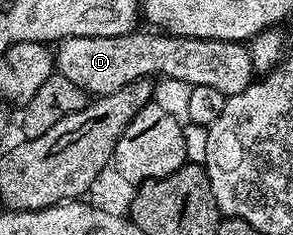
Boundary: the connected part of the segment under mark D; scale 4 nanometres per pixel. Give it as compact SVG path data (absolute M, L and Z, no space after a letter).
M135 30L127 36L100 38L99 36L70 36L57 45L54 55L54 66L57 75L68 78L91 97L97 98L116 94L124 86L134 80L143 78L165 78L186 82L192 88L209 86L210 89L220 90L222 95L235 96L240 94L255 79L249 47L237 40L209 40L208 38L184 38L183 36L168 36L158 30Z

